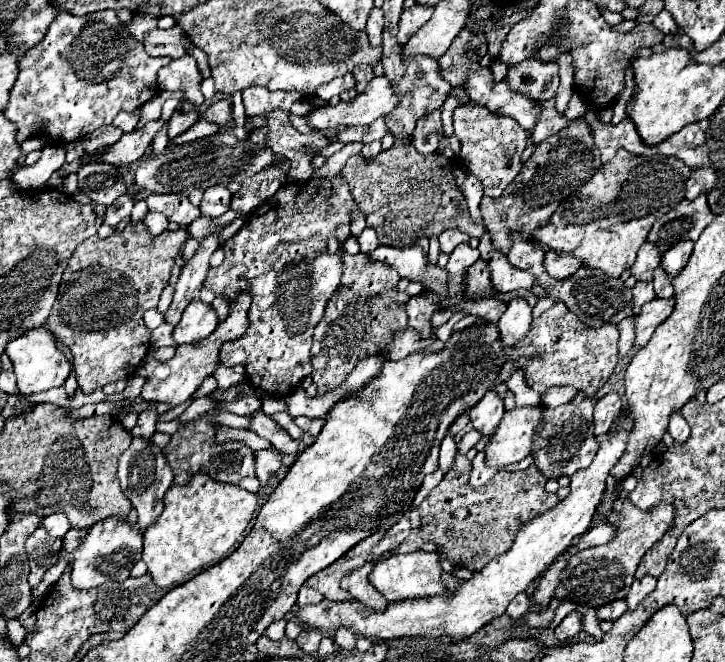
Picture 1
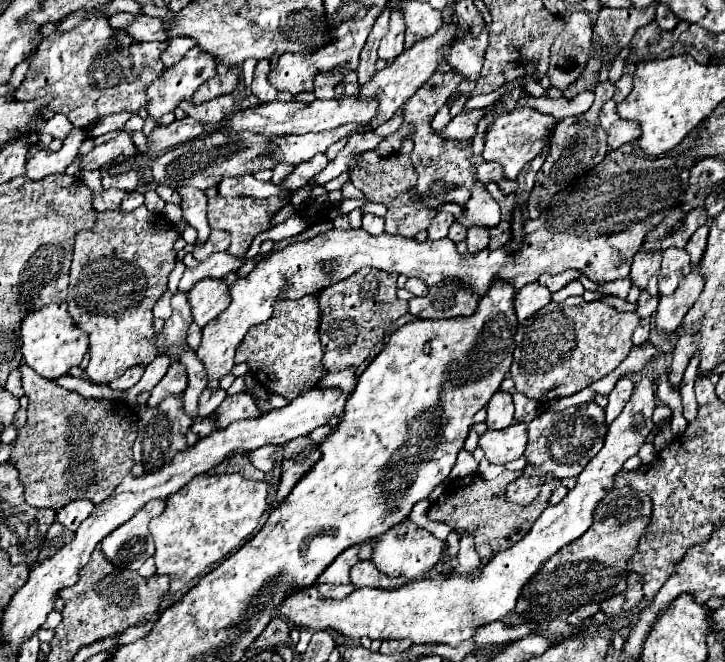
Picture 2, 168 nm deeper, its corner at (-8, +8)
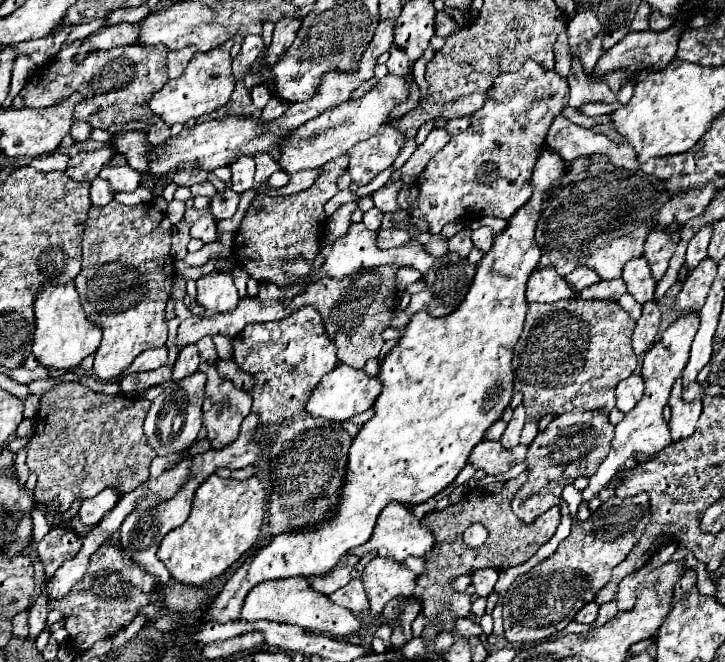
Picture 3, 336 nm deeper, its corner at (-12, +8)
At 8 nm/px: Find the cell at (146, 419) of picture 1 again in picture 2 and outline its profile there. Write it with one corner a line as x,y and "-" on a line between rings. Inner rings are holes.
174,360
172,366
168,368
166,376
162,378
162,382
152,390
148,406
158,406
162,398
166,398
170,394
180,394
182,390
186,390
186,386
188,386
186,366
180,360

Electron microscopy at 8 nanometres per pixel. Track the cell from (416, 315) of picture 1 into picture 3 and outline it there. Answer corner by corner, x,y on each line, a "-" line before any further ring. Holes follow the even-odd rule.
448,252
444,256
444,260
440,260
440,264
436,264
436,268
432,268
432,272
424,274
426,290
420,292
420,294
412,294
412,300
410,300
408,308
404,310
404,314
408,318
412,318
416,312
428,312
430,316
448,316
448,314
452,314
462,304
462,300
466,298
468,288
470,288
472,278
474,278
474,272
476,272
476,266
470,266
458,254

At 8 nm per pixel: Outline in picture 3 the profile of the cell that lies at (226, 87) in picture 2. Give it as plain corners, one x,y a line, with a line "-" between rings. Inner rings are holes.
246,36
240,48
240,54
232,58
232,72
234,72
234,84
244,82
246,70
254,64
254,60
262,54
264,50
264,40
262,36

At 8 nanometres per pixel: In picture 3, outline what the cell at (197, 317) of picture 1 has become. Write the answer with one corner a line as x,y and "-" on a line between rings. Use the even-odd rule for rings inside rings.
214,270
214,272
198,278
196,284
198,284
196,302
206,312
218,312
218,314
232,312
232,308
236,308
236,304
240,300
230,274

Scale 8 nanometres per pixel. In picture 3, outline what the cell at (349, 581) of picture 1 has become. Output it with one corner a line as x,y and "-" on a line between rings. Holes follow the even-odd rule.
378,556
366,564
360,578
368,594
372,614
380,614
392,598
410,598
416,586
416,574
412,570
408,570
404,564

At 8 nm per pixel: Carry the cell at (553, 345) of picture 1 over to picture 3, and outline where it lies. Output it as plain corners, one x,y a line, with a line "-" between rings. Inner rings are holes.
560,300
554,304
530,304
526,314
524,332
514,348
512,368
516,374
516,386
524,394
524,408
528,418
542,418
544,414
564,414
578,406
586,410
610,412
616,404
616,384
628,378
638,362
630,344
630,336
636,322
614,300

